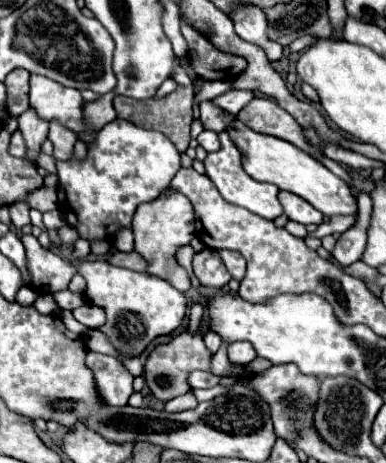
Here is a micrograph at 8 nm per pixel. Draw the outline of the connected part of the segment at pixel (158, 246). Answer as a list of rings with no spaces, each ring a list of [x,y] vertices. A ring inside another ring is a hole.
[[[164,189],[154,201],[142,203],[132,219],[132,231],[134,231],[134,251],[144,255],[148,259],[148,273],[162,277],[178,287],[178,291],[186,293],[190,289],[190,279],[186,271],[176,263],[174,255],[180,245],[186,245],[194,237],[194,209],[188,197],[184,197],[180,191]]]

